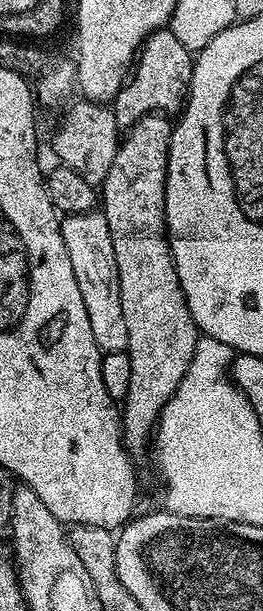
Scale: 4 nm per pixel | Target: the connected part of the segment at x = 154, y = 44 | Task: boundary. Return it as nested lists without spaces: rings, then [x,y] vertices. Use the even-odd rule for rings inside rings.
[[[169,27],[157,29],[142,42],[134,68],[122,89],[112,102],[112,110],[119,130],[125,131],[135,125],[144,115],[160,113],[174,115],[185,106],[186,94],[190,92],[190,80],[194,70],[194,57]],[[175,112],[175,113],[174,113]]]

